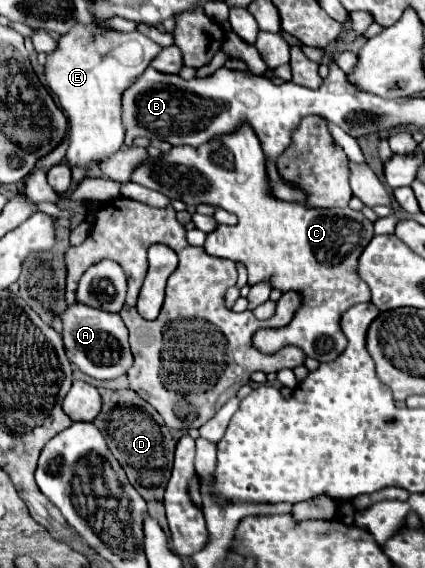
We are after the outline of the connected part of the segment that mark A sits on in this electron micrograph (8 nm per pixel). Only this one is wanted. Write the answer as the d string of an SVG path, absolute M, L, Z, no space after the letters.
M81 303L69 305L63 315L63 345L69 361L77 365L85 375L93 379L117 379L127 373L133 365L133 355L127 341L125 323L117 313L107 313L101 309L93 309Z

